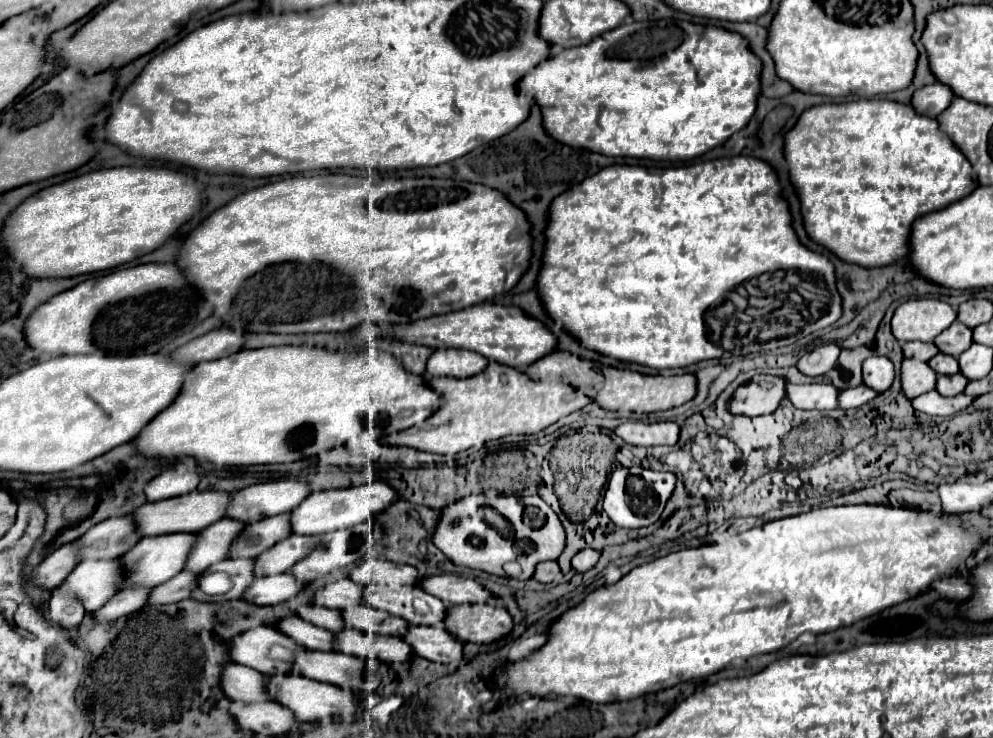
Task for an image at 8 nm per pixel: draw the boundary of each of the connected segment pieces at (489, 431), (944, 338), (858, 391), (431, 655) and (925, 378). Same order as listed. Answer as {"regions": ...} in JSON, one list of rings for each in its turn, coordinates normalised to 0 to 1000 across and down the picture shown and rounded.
{"regions":[[[[494,491],[486,504],[474,512],[434,512],[434,523],[446,531],[446,553],[442,553],[434,569],[428,569],[410,585],[394,588],[386,599],[404,599],[404,604],[414,604],[438,615],[460,615],[472,604],[482,604],[513,588],[541,588],[563,566],[597,545],[593,537],[581,531],[575,520],[545,520],[527,501],[519,501],[503,491]]],[[[962,436],[958,439],[958,444],[954,444],[950,453],[942,458],[942,466],[950,480],[958,480],[964,485],[980,466],[980,447],[968,436]]],[[[867,520],[861,526],[853,526],[845,531],[845,553],[853,556],[853,553],[867,553],[871,547],[875,547],[877,542],[881,542],[885,537],[883,528]]],[[[446,846],[434,851],[414,848],[414,856],[410,856],[410,862],[406,864],[418,878],[420,889],[434,897],[460,902],[466,892],[466,870],[458,867],[458,862],[450,851],[446,851]]],[[[911,485],[909,501],[907,501],[907,518],[909,518],[909,531],[913,534],[913,539],[923,539],[942,526],[944,504],[938,501],[934,491]]]]}

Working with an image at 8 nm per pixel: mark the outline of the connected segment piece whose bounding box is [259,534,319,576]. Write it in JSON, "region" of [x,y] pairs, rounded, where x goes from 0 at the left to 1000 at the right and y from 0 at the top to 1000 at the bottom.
{"region":[[[293,724],[285,737],[277,737],[273,748],[261,753],[261,780],[285,778],[301,759],[309,756],[321,740],[321,726],[301,726]]]}

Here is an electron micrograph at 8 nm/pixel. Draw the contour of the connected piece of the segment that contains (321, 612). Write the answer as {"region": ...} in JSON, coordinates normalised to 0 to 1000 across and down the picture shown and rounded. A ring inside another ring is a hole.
{"region":[[[309,821],[309,824],[301,827],[301,835],[313,846],[333,854],[335,859],[339,859],[347,851],[347,840],[345,840],[343,829],[337,829],[337,827],[325,824],[325,821]]]}

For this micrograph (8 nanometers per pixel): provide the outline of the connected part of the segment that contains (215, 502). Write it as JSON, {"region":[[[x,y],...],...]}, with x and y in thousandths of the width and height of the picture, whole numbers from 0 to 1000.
{"region":[[[206,664],[206,667],[190,667],[178,675],[168,675],[162,680],[148,680],[136,691],[136,705],[140,705],[140,721],[144,726],[160,726],[160,724],[172,724],[172,721],[202,721],[204,715],[217,710],[219,705],[227,702],[227,694],[231,688],[233,669],[223,664]]]}

